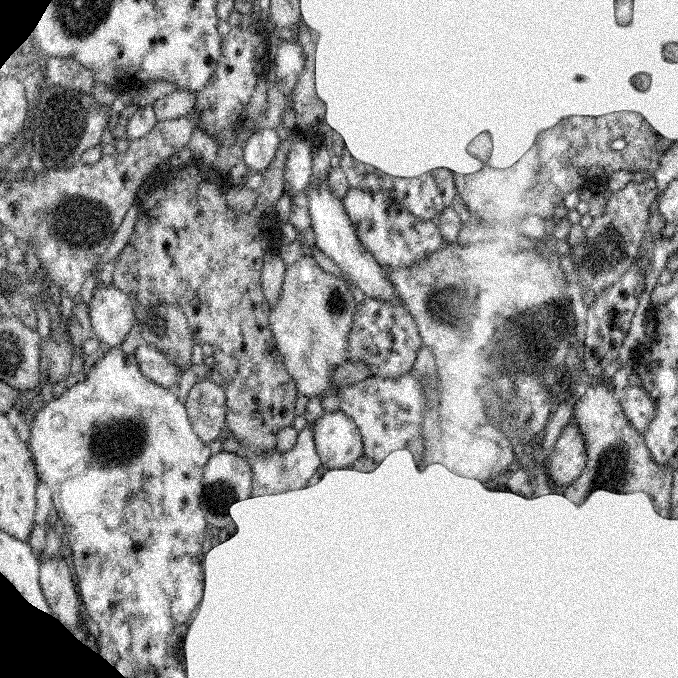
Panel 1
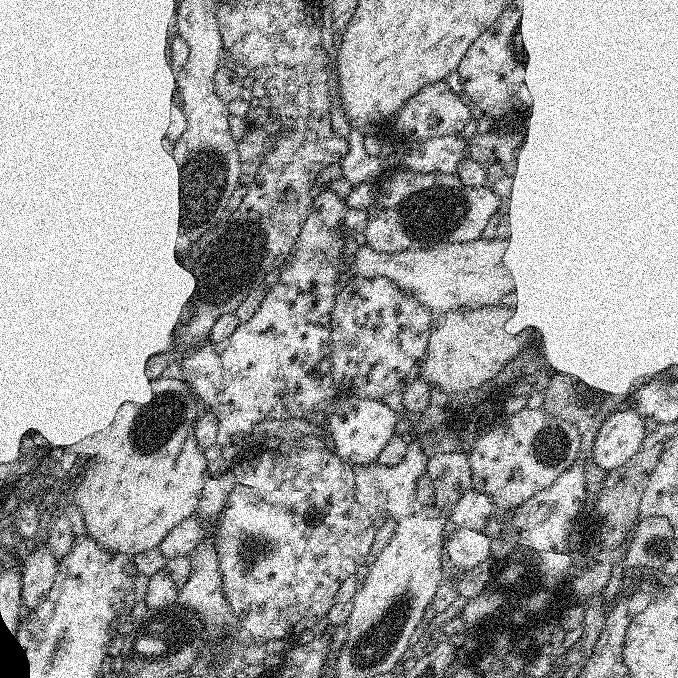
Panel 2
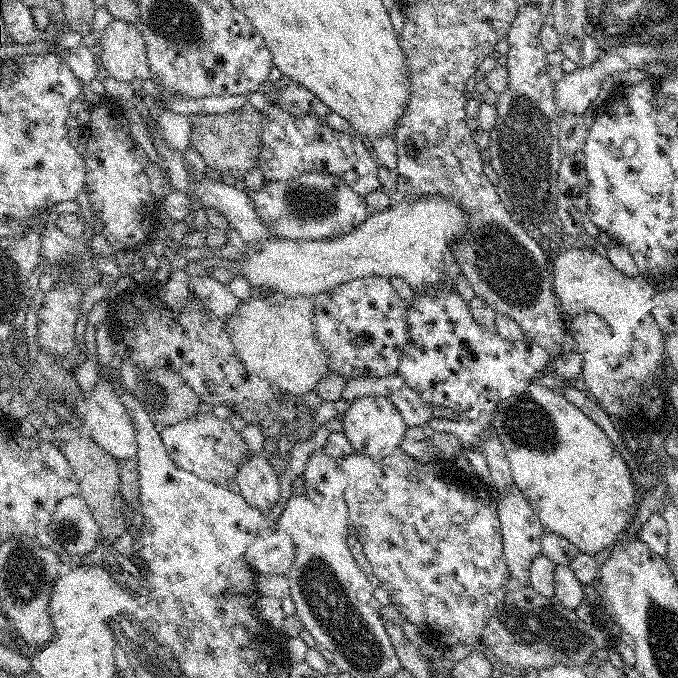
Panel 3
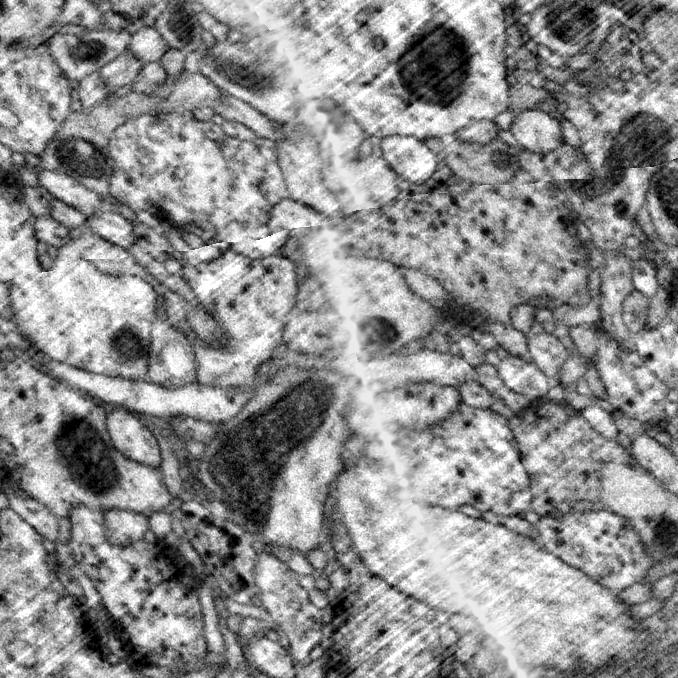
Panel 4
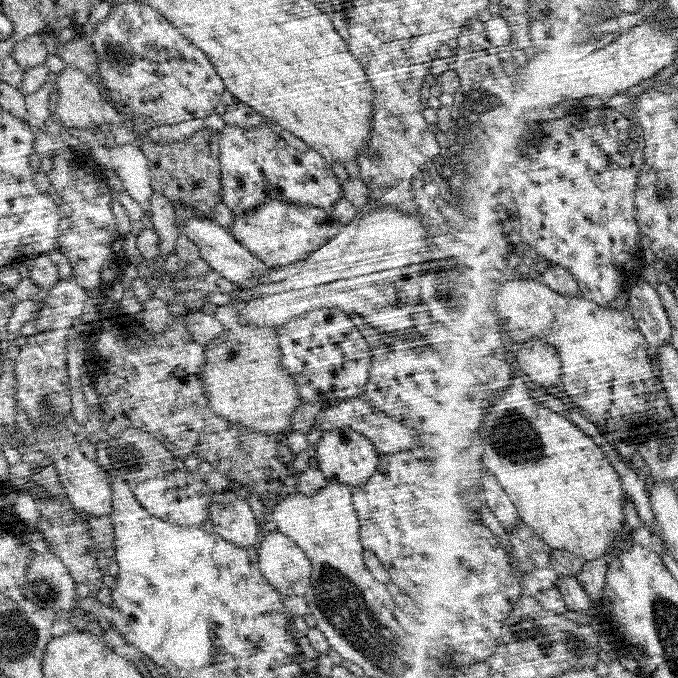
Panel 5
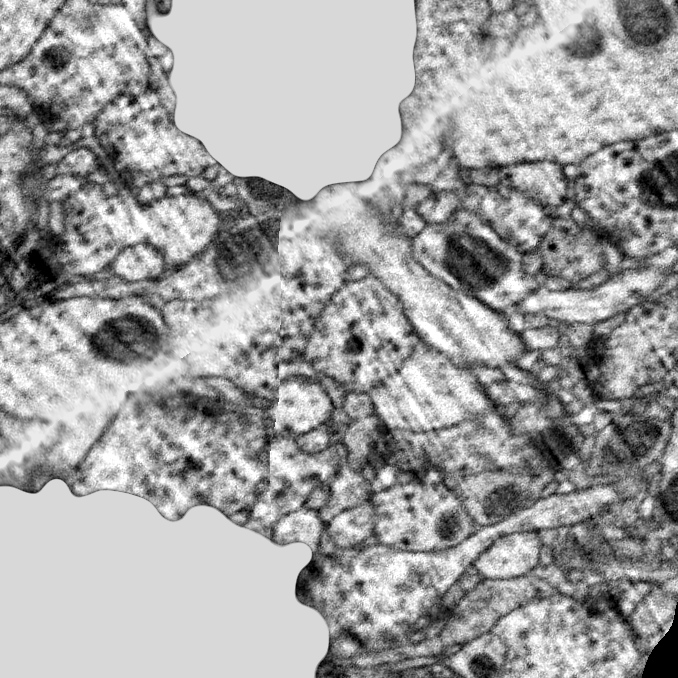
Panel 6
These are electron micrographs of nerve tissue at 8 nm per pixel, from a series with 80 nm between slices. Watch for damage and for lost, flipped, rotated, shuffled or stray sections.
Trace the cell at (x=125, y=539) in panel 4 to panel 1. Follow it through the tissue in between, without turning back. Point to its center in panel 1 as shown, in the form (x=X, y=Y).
(x=638, y=407)

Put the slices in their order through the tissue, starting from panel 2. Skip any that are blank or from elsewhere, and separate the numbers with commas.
2, 6, 3, 5, 1, 4

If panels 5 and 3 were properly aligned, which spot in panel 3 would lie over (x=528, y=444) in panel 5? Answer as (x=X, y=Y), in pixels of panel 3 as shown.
(x=536, y=427)

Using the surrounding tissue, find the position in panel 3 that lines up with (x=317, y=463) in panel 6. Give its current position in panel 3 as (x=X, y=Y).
(x=322, y=458)

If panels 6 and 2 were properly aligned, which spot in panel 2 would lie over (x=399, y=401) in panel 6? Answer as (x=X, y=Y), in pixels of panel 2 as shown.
(x=441, y=372)

